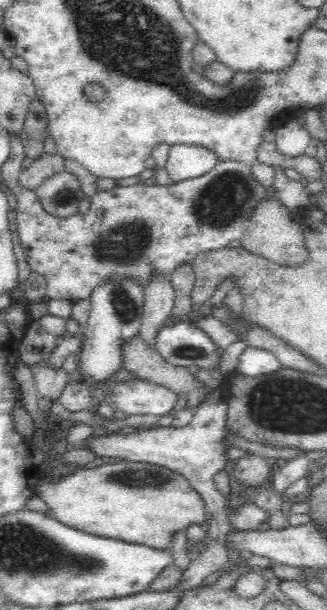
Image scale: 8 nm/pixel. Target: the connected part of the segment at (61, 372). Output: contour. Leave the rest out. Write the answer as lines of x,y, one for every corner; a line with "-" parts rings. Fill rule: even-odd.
45,364
29,368
34,377
38,398
46,398
51,402
60,400
64,387
71,380
64,368
51,368

